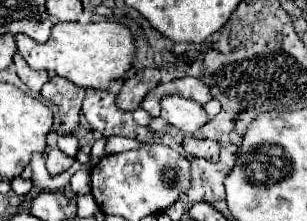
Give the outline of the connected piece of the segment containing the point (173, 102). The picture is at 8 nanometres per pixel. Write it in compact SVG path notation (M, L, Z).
M164 96L160 100L160 106L162 106L162 118L188 134L196 132L200 126L208 122L202 106L196 104L194 100L180 96Z

